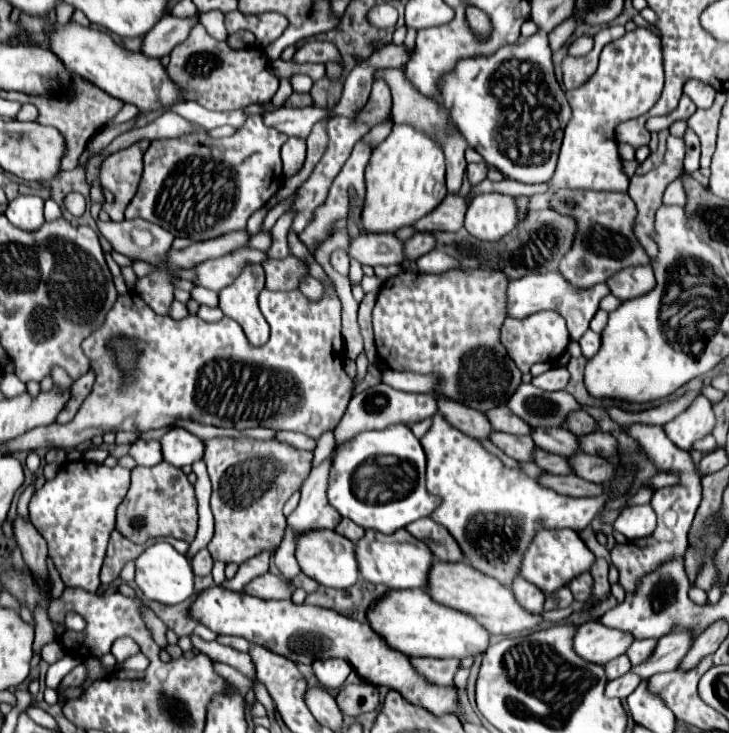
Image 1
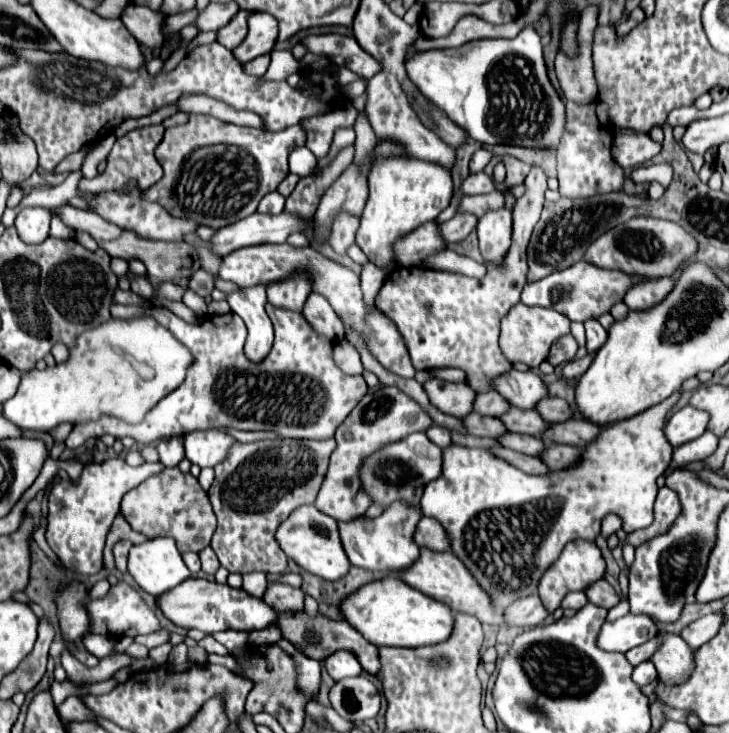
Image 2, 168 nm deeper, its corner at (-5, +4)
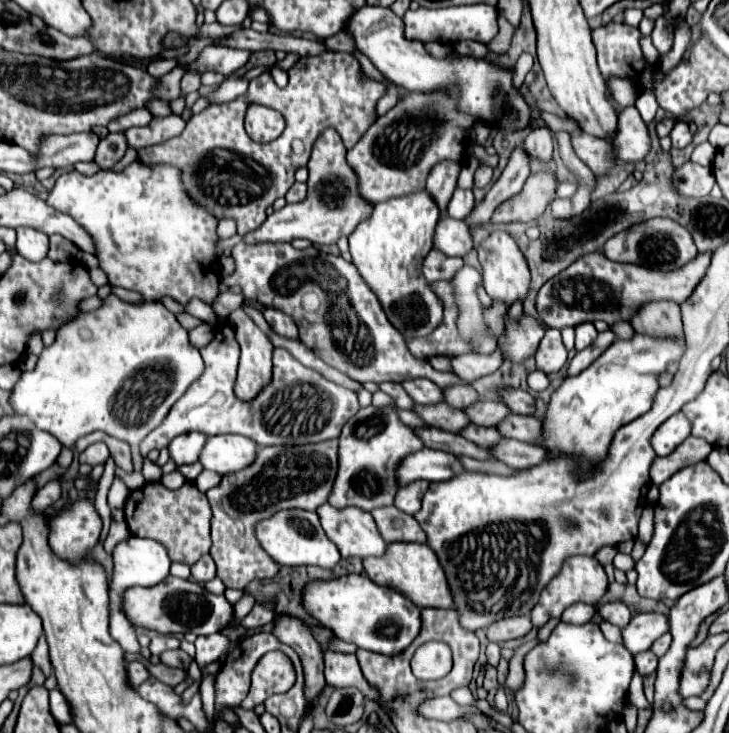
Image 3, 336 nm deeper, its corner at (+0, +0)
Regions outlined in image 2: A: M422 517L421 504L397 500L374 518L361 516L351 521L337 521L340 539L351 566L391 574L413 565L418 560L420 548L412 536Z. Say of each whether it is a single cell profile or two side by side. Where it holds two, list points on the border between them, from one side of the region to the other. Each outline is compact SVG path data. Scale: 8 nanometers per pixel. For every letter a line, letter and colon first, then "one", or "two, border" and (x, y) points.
A: one

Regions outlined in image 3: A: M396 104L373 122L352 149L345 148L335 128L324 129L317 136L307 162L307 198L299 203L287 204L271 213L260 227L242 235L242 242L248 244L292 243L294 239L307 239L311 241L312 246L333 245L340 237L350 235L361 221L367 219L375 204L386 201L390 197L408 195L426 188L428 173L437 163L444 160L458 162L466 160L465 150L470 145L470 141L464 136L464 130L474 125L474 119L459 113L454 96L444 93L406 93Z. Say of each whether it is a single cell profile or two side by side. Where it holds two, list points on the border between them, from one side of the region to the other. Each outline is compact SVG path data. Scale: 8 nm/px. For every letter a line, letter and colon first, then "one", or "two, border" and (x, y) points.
A: two, border (348, 150), (345, 153), (345, 159), (356, 176), (357, 192), (366, 202), (372, 205)

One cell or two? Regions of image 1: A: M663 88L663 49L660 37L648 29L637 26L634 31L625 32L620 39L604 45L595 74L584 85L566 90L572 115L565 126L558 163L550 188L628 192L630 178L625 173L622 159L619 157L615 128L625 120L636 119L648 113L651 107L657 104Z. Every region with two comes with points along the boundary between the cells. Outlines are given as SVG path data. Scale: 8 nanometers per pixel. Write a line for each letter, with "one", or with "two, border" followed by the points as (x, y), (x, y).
A: one

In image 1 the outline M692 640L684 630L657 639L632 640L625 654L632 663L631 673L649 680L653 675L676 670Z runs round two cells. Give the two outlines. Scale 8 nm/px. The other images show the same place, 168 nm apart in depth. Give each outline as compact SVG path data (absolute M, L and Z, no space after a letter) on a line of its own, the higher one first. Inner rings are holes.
M684 630L660 637L649 658L639 662L638 665L632 665L630 672L639 678L649 680L653 675L674 671L685 657L691 644L692 640Z
M657 639L632 640L631 646L628 646L625 654L632 665L638 665L639 662L647 660L655 647Z

